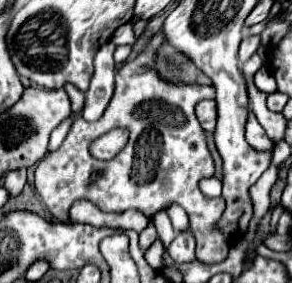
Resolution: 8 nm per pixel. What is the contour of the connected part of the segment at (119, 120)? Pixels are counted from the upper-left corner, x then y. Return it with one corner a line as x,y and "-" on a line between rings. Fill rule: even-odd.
163,33
155,35
147,49
131,63
125,63
121,69
117,69
115,75
115,93
105,109
103,117
95,123
87,123
83,117
73,119
73,125
61,143
61,147
47,155
35,171
35,189
41,195
43,203
51,211
51,215
59,221
67,221
67,211
77,199
89,199
93,201
101,211
125,211
125,209
137,209
145,215
155,215
161,209
167,209
171,203
179,203
187,215
189,215
189,225
191,231
197,239
197,259
203,263
221,263
227,253
229,253
229,243
225,241
223,233
217,229
217,221
225,211
225,201
223,199
207,199
199,191
199,179
211,177
213,175
213,159
207,149
205,141
205,131
201,129
197,117
195,117
195,105
201,99
213,99
215,97
215,87
203,87
203,85
173,85
163,79
159,79
157,73
153,73
153,57
155,49
163,43
-
115,127
127,127
129,129
129,143
125,149
111,161
97,161
90,154
90,144
97,135
103,135

